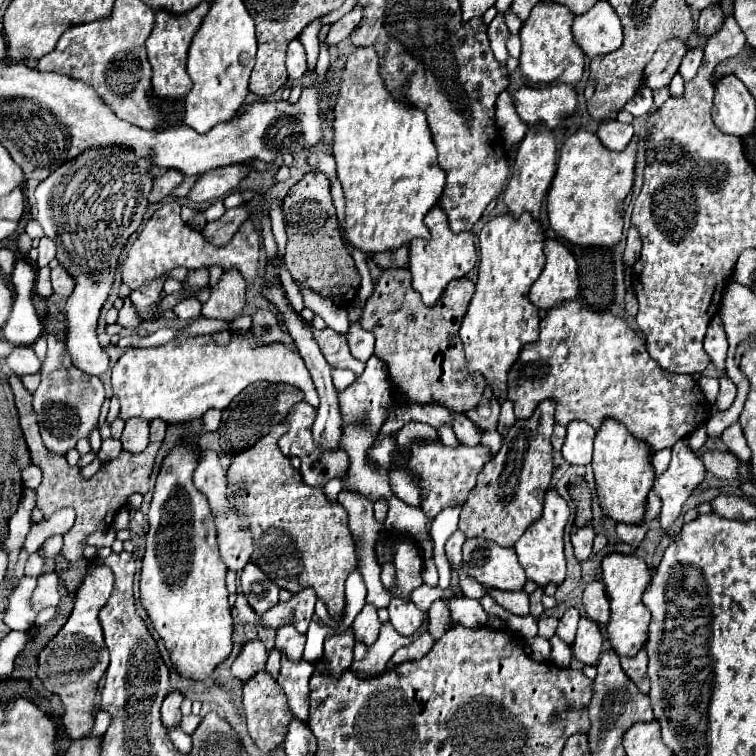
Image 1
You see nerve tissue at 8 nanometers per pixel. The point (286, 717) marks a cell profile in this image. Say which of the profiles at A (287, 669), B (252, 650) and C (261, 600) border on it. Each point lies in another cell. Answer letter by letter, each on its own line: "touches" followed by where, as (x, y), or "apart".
A: touches (286, 698)
B: touches (254, 675)
C: apart

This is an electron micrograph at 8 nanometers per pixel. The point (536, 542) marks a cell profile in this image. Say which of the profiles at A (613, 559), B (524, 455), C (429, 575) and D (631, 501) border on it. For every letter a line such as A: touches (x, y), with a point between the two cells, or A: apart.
A: apart
B: touches (535, 520)
C: apart
D: apart

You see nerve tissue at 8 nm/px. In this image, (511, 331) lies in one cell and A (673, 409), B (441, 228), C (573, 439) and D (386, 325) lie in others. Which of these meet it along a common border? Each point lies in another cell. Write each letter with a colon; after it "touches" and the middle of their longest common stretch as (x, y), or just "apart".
A: touches (518, 357)
B: touches (478, 254)
C: apart
D: touches (462, 343)

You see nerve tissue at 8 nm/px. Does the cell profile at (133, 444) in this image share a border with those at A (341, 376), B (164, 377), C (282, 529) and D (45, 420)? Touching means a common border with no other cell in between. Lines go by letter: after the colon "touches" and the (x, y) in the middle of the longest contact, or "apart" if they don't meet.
A: apart
B: touches (138, 417)
C: apart
D: apart

